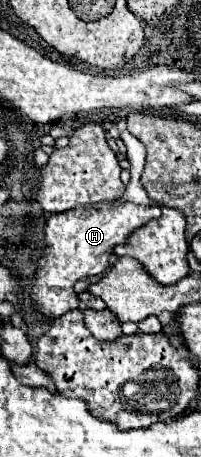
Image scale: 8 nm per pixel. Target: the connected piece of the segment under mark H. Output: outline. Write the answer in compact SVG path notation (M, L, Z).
M103 201L97 205L75 207L65 213L53 213L45 225L45 255L37 269L37 281L33 283L31 297L37 301L37 309L47 317L61 317L63 313L77 309L79 301L73 291L75 281L99 275L109 267L109 259L117 245L127 243L129 235L161 215L159 205L135 205L125 201Z

